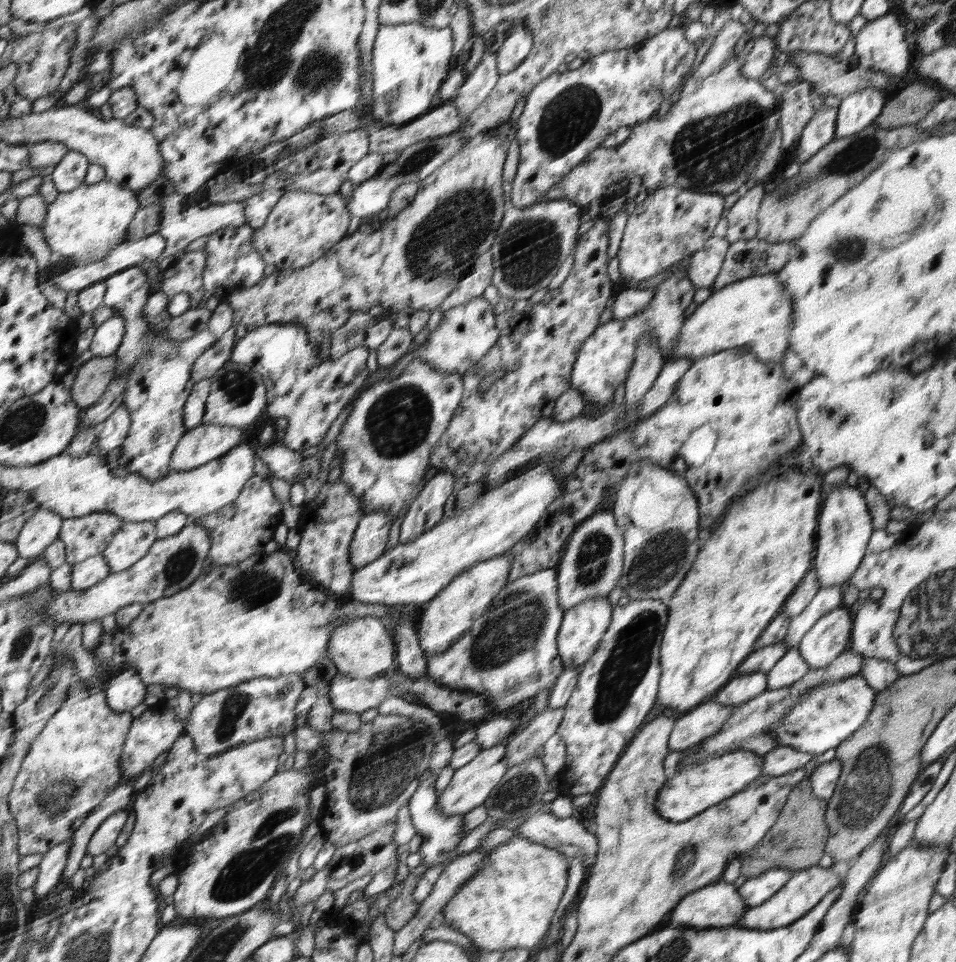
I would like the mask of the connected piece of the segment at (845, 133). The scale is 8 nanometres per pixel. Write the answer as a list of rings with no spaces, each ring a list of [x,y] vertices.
[[[866,88],[864,91],[868,94],[862,94],[862,90],[859,90],[841,100],[837,107],[840,112],[836,119],[836,139],[845,139],[864,131],[882,114],[886,98],[880,94],[880,89]]]

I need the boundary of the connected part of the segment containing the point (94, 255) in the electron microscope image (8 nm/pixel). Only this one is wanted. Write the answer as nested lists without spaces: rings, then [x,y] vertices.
[[[104,180],[96,185],[82,185],[73,192],[59,193],[59,197],[50,205],[48,216],[46,216],[46,226],[43,228],[53,258],[63,259],[66,268],[72,263],[88,265],[104,260],[110,252],[114,252],[116,248],[128,242],[129,228],[133,226],[138,212],[142,210],[136,191],[124,185],[118,185],[116,182]]]

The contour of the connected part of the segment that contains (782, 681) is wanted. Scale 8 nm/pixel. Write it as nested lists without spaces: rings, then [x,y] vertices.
[[[797,648],[784,653],[784,657],[766,673],[768,677],[767,690],[779,690],[788,687],[802,679],[809,670],[808,664],[802,658]]]

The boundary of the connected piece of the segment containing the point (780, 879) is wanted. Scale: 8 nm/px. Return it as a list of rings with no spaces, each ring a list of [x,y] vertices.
[[[782,868],[764,871],[761,875],[747,879],[737,892],[741,893],[742,900],[749,907],[758,906],[776,894],[792,878],[793,873]]]

